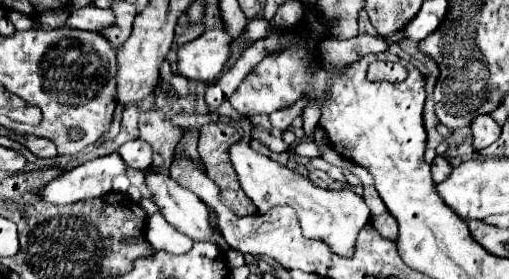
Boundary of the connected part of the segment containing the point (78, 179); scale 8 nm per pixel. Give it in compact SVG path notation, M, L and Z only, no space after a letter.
M117 153L75 165L37 191L39 199L53 205L69 205L83 199L103 197L111 191L113 175L127 173L127 165Z

